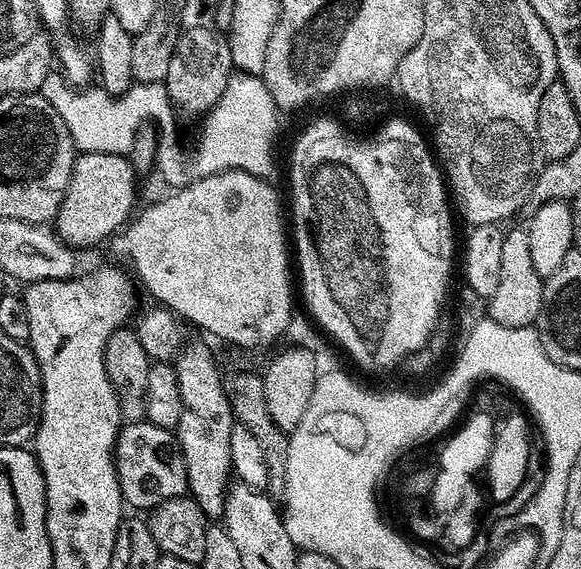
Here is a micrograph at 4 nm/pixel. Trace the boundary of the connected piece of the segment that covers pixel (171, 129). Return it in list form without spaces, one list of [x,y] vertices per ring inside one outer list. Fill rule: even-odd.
[[[237,71],[227,81],[227,89],[219,97],[219,101],[210,109],[208,115],[200,120],[201,132],[197,135],[197,144],[193,151],[181,147],[177,140],[177,123],[175,112],[169,94],[164,83],[139,83],[134,82],[122,95],[109,95],[95,85],[86,89],[73,86],[66,81],[64,74],[52,73],[43,81],[39,93],[63,117],[63,125],[67,125],[67,133],[71,133],[71,141],[78,152],[107,153],[108,155],[128,156],[133,149],[133,139],[141,130],[146,121],[157,119],[156,130],[159,132],[157,140],[156,174],[161,174],[165,183],[170,183],[170,188],[176,189],[191,183],[195,179],[202,179],[208,175],[218,175],[224,171],[242,171],[258,175],[261,179],[268,180],[273,171],[273,142],[277,139],[277,115],[279,109],[267,89],[267,85],[261,80],[260,75],[248,75],[245,71]]]

